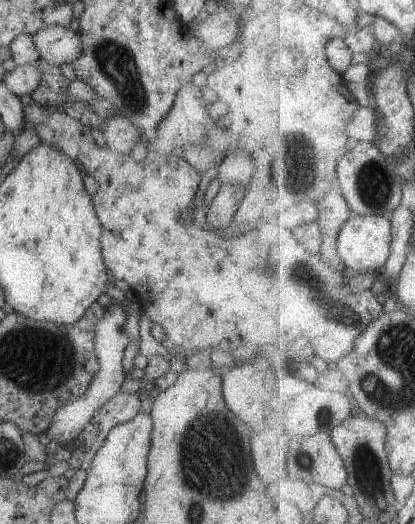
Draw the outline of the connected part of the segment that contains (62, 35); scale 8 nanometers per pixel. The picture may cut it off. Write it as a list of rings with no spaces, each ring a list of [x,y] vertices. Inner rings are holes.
[[[46,26],[32,37],[41,59],[52,65],[72,64],[81,56],[83,41],[70,27]]]

